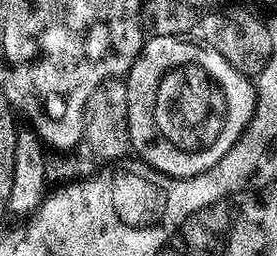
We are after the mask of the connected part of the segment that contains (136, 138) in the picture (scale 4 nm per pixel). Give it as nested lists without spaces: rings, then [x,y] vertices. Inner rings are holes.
[[[175,36],[149,38],[124,79],[132,153],[137,153],[144,165],[169,178],[190,178],[219,164],[219,160],[223,160],[227,151],[237,143],[257,107],[254,83],[246,75],[239,73],[226,58],[219,56],[219,52],[189,41],[193,40]]]

